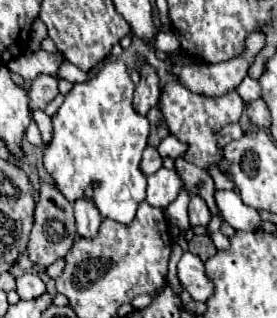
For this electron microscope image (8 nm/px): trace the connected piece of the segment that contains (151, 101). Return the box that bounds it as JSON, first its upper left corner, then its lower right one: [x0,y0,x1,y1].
[132,64,160,116]

